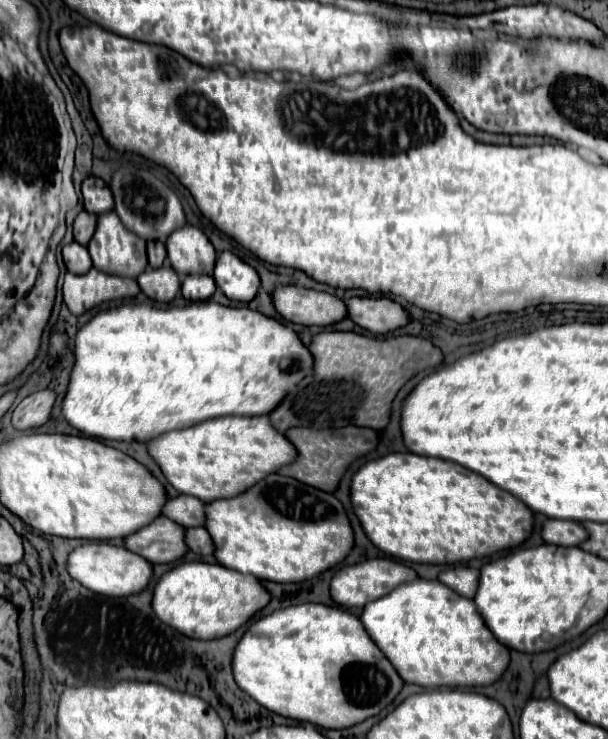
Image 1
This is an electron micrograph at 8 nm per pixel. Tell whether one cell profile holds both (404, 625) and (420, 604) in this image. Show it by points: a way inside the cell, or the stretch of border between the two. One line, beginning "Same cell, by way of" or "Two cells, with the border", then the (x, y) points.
Same cell, by way of (401, 635), (405, 644), (415, 634)

